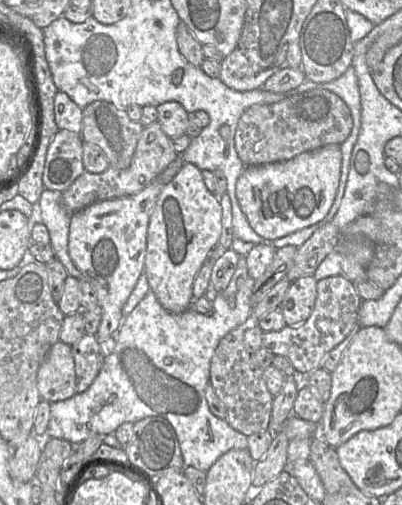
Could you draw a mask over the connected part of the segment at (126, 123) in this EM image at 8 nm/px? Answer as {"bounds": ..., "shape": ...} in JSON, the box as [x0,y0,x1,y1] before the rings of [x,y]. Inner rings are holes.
{"bounds":[81,101,145,169],"shape":[[[94,101],[83,109],[81,138],[94,144],[105,154],[110,166],[126,169],[130,166],[139,137],[145,127],[140,121],[129,118],[124,108],[118,108],[106,101]]]}

